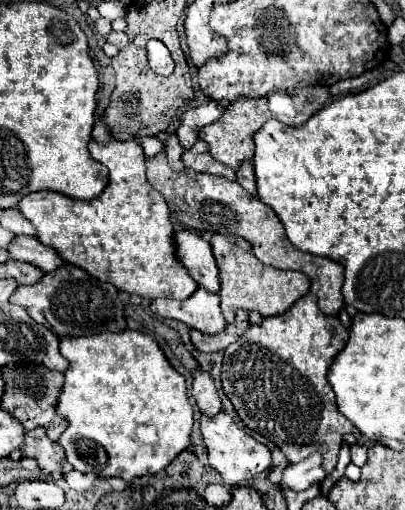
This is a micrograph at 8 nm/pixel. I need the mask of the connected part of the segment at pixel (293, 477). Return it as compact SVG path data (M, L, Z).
M316 451L310 457L306 457L300 463L288 465L282 475L282 487L288 487L292 491L304 491L312 483L320 483L326 477L322 469L322 455Z

